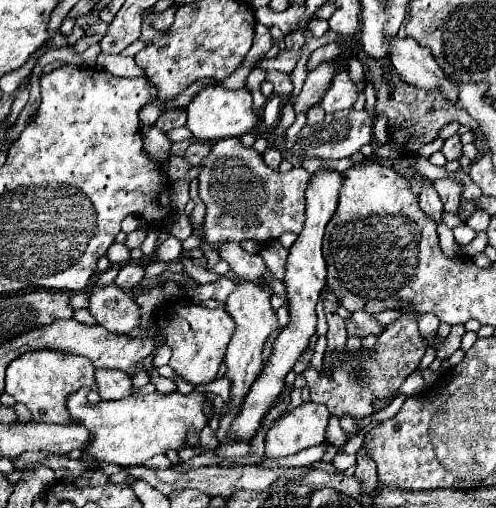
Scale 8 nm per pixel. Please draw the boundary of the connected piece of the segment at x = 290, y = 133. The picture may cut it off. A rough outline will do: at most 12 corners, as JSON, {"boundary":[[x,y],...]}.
{"boundary":[[306,111],[296,115],[296,121],[286,131],[286,149],[292,149],[294,135],[306,125]]}

